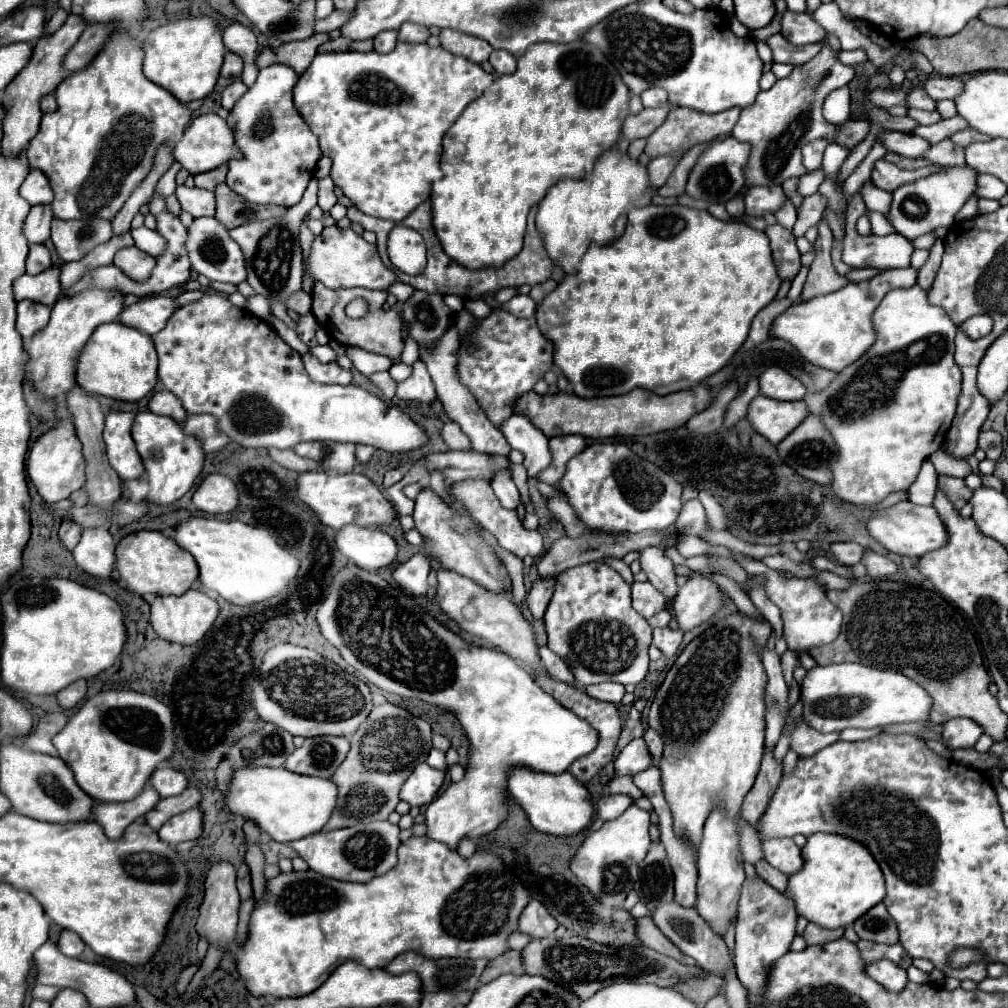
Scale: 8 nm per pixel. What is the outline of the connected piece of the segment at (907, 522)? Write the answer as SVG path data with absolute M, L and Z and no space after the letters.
M899 502L891 508L875 512L873 520L869 520L869 534L877 542L881 542L889 552L909 558L921 558L931 550L943 548L949 540L947 528L941 522L937 510L933 506L917 506L913 502Z

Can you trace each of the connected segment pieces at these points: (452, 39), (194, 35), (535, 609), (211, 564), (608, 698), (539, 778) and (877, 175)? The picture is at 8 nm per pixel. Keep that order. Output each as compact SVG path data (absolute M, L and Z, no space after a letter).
M443 28L439 38L441 38L441 46L445 50L449 50L453 54L459 54L459 56L465 56L469 60L475 60L477 64L485 62L489 58L489 54L493 52L489 42L485 42L481 38L475 38L475 36L469 36L465 32Z
M207 16L181 18L151 30L143 40L143 72L157 86L171 92L181 104L205 98L213 92L223 64L225 46L217 22Z
M549 578L549 580L537 580L531 588L531 592L527 594L527 606L533 614L535 620L543 620L543 614L545 614L545 608L553 596L553 586L555 586L555 580Z
M189 518L173 532L175 542L189 550L199 566L199 580L227 602L249 606L281 594L299 572L299 560L265 530L241 520Z
M617 682L595 684L595 686L585 688L585 692L587 692L591 698L603 700L603 702L613 702L613 704L619 704L621 698L625 696L625 688L623 688L621 684L617 684Z
M527 766L509 768L507 792L523 808L523 812L527 814L531 826L539 832L555 834L555 836L571 836L571 834L585 832L593 822L595 806L593 806L591 794L569 772L545 774L545 772L533 772Z
M881 158L881 160L877 160L875 166L873 166L871 180L873 180L873 184L877 184L881 190L893 192L895 188L899 188L901 184L905 184L905 182L909 182L909 180L917 180L917 178L926 177L943 169L945 169L943 166L932 164L907 172L907 170L901 170L901 168L897 168L895 164L891 164L891 162L887 162L887 160Z

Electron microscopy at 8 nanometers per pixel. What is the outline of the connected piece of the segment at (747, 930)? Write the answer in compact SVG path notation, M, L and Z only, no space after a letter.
M759 876L747 878L743 882L739 914L737 914L735 964L737 964L737 978L747 988L751 1000L759 1000L767 980L769 964L789 952L789 946L796 936L796 924L797 914L793 902L787 900L781 892L777 892Z

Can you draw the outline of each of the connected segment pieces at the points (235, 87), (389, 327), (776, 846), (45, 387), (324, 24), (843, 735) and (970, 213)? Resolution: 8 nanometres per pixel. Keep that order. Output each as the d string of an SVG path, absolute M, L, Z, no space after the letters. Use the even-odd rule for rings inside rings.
M241 80L231 82L231 84L223 90L223 94L221 94L221 106L227 108L227 110L231 110L231 108L235 106L235 102L237 102L245 92L247 92L247 86L245 86Z
M315 282L311 312L315 314L315 318L321 324L321 328L327 330L329 336L335 338L337 342L349 344L349 346L359 346L363 350L369 350L369 352L375 352L375 354L383 354L383 356L395 360L403 352L403 334L401 334L403 332L403 322L401 322L401 316L395 310L387 310L387 312L381 310L381 306L385 304L385 298L387 298L385 290L367 290L367 288L329 290L321 282ZM353 298L363 298L369 304L369 312L359 320L351 320L345 314L345 306Z
M791 838L763 842L763 854L769 864L773 864L777 870L781 870L787 876L801 870L801 866L803 866L801 850L797 848L797 844Z
M91 288L91 292L81 292L69 296L67 300L57 300L57 304L51 310L49 324L25 344L29 362L23 378L29 380L43 396L57 398L65 394L65 388L69 388L69 384L73 384L75 380L77 358L81 356L81 350L85 348L91 334L99 324L115 322L121 310L123 296L119 292L105 292L101 288Z
M335 10L327 18L315 22L315 32L331 32L331 30L337 30L337 28L341 28L341 24L345 24L345 20L349 20L349 16L351 16L349 12Z
M877 727L876 729L855 729L855 728L848 728L843 730L840 733L840 740L844 741L860 741L860 740L865 740L872 738L875 735L878 735L883 731L883 728Z
M972 196L963 206L963 208L957 213L956 221L967 220L973 218L977 214L977 202L978 197Z

